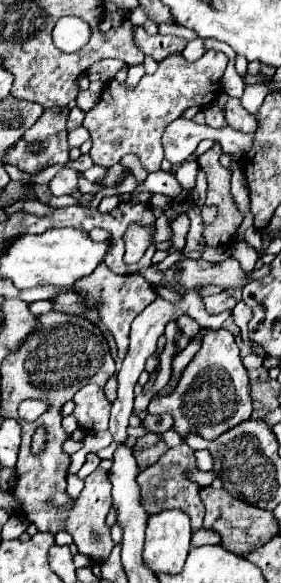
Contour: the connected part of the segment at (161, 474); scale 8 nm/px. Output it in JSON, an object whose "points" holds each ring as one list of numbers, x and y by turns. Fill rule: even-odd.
{"points":[[180,444,176,448,170,448,164,456,160,456,160,460,154,466,142,470,138,476,138,484,142,488,142,506,146,508,146,512,158,514,168,508,178,508,178,510,184,510,192,518,194,530,202,528,204,504,200,500,200,486,186,478,186,470,190,470,194,466,196,466,194,450,188,444]]}

